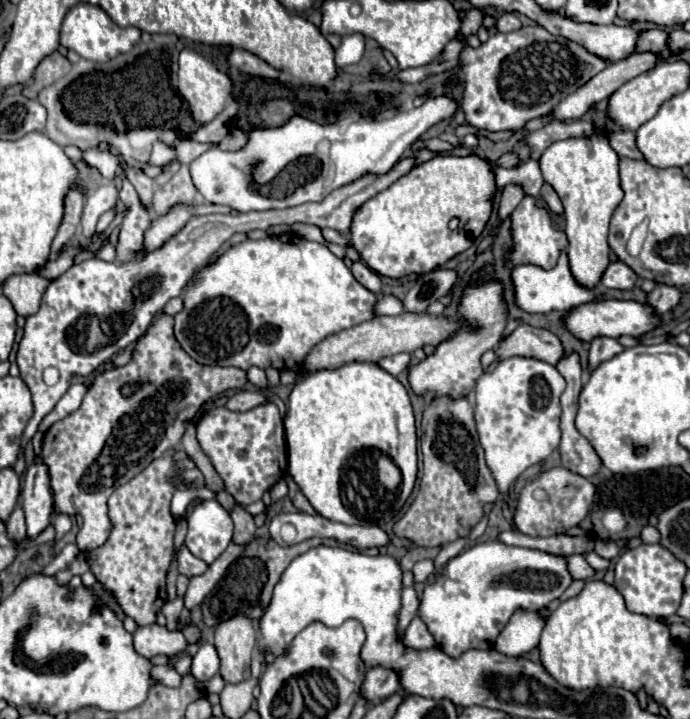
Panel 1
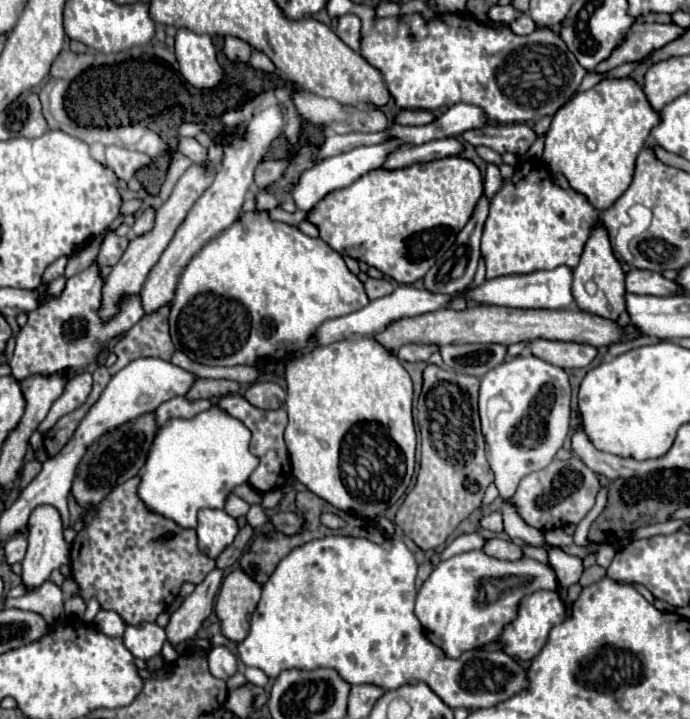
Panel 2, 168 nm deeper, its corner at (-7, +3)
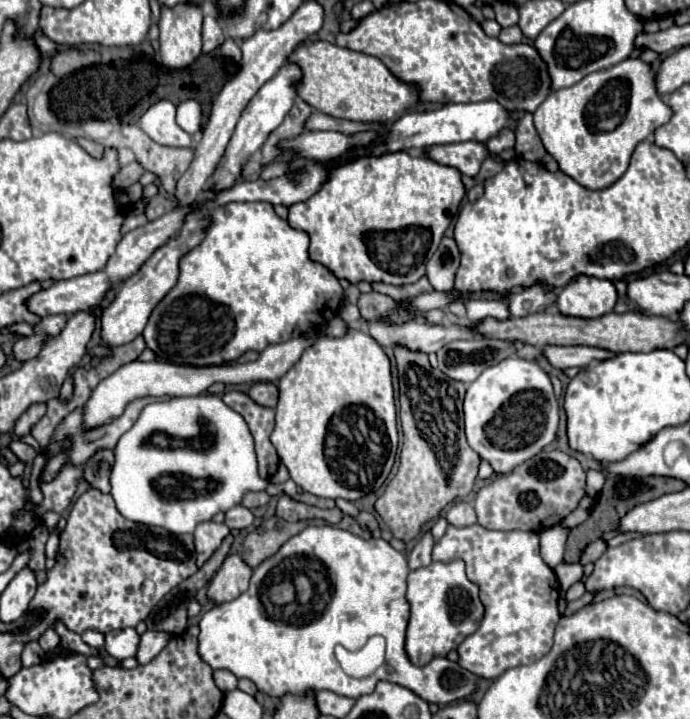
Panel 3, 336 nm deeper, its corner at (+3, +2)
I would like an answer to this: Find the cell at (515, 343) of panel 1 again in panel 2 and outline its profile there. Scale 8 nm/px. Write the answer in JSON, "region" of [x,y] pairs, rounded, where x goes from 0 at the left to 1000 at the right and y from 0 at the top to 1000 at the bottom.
{"region":[[[772,471],[767,474],[767,485],[775,497],[807,508],[813,513],[825,510],[848,510],[854,508],[865,485],[848,477],[825,477],[825,474],[793,474],[793,471]]]}

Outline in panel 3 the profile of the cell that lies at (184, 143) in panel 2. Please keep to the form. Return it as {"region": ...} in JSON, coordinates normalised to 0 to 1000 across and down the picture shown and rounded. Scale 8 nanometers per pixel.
{"region":[[[230,139],[213,150],[201,164],[201,178],[228,200],[236,203],[277,203],[277,189],[254,170],[254,145]]]}

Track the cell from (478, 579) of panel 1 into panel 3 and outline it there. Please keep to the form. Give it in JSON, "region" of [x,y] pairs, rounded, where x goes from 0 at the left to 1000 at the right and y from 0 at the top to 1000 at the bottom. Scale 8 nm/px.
{"region":[[[625,782],[616,790],[596,793],[590,801],[590,834],[596,840],[596,868],[587,882],[587,907],[601,926],[616,926],[633,912],[659,904],[697,862],[697,837],[691,815],[674,804],[674,782]]]}

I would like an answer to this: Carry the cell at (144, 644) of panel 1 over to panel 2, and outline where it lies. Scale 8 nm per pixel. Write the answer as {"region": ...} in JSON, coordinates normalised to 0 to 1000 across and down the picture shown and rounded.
{"region":[[[207,866],[196,872],[187,869],[178,880],[178,892],[199,917],[219,917],[233,908],[242,880],[228,866]]]}

